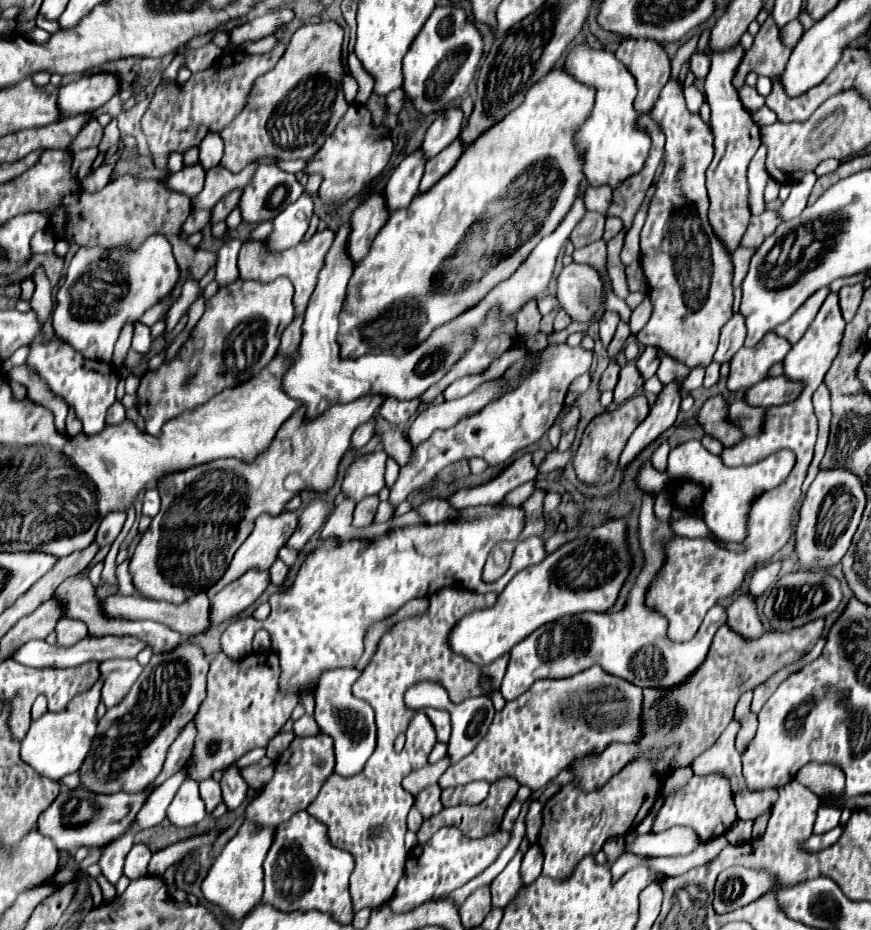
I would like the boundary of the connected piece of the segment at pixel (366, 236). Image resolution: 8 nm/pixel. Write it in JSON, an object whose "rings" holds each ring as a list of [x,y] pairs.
{"rings":[[[373,193],[369,195],[351,215],[351,233],[347,239],[347,255],[353,259],[353,265],[357,265],[369,251],[371,241],[379,233],[379,229],[385,225],[389,217],[389,211],[385,207],[383,195]]]}

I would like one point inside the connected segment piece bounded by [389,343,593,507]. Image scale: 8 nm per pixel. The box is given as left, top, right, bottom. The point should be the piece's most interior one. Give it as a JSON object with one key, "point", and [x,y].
{"point":[540,379]}

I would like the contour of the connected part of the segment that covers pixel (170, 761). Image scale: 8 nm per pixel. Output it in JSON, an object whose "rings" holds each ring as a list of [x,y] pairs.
{"rings":[[[191,721],[191,723],[181,731],[181,735],[173,741],[173,745],[169,747],[167,761],[165,761],[165,765],[163,765],[163,771],[161,771],[161,775],[155,779],[155,783],[153,783],[149,789],[153,789],[155,785],[163,783],[169,775],[173,775],[173,771],[179,771],[179,769],[181,769],[181,765],[187,761],[187,757],[191,757],[195,735],[197,735],[197,727],[195,727],[195,721]]]}

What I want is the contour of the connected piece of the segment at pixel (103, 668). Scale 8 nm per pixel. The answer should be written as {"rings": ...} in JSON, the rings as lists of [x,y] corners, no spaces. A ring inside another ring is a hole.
{"rings":[[[111,659],[101,663],[99,671],[101,677],[105,679],[101,689],[101,699],[109,709],[127,695],[133,681],[141,675],[143,667],[137,663],[137,659]]]}

